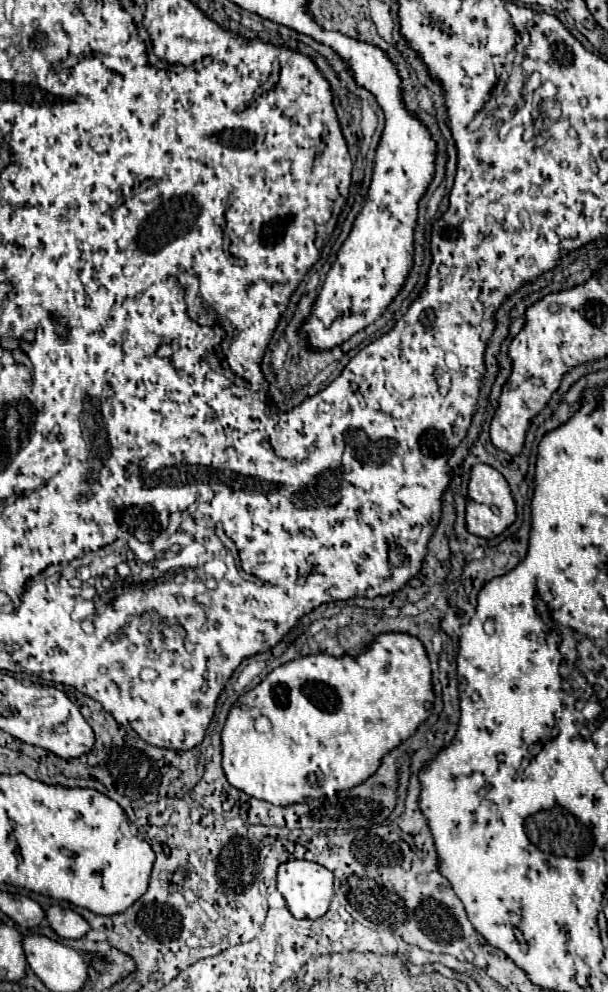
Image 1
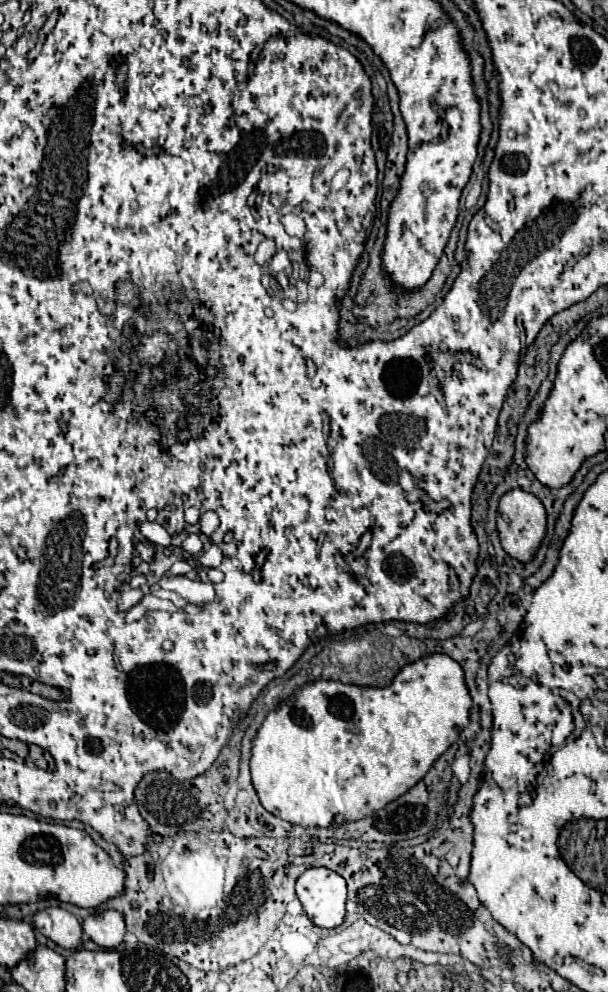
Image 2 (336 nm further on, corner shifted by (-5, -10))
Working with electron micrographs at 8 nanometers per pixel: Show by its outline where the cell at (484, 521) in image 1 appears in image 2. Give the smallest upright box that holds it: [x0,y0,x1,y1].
[496,488,546,562]

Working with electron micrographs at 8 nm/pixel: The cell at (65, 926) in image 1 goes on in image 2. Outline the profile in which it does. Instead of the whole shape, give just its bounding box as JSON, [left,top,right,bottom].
[82,910,126,948]

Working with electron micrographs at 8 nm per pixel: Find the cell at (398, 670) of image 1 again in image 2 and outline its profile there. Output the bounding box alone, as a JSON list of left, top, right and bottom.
[252,654,472,826]

